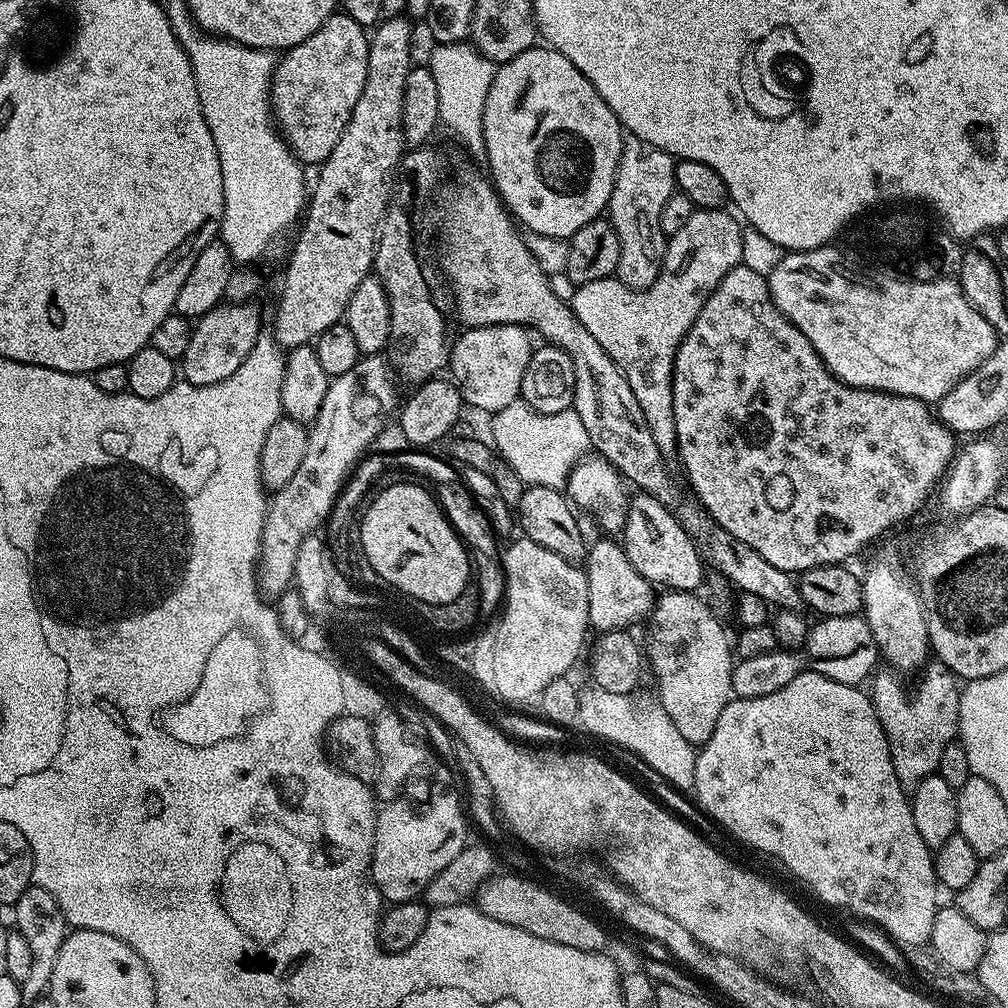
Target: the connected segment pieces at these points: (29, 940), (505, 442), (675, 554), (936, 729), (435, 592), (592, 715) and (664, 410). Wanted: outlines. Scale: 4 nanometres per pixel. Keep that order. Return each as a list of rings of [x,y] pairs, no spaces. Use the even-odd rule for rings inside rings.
[[[34,883],[24,891],[22,898],[18,898],[14,912],[15,931],[20,932],[22,938],[26,938],[26,947],[30,949],[30,975],[20,981],[20,993],[25,1005],[31,1006],[48,992],[48,983],[54,974],[54,961],[58,959],[58,950],[62,950],[62,942],[68,937],[70,925],[62,914],[62,906],[54,893],[42,890],[42,886]]]
[[[518,398],[510,406],[491,413],[490,420],[490,443],[493,449],[502,457],[506,467],[522,478],[526,486],[563,489],[572,469],[589,455],[592,448],[590,434],[586,434],[586,426],[582,426],[582,418],[578,418],[575,410],[542,414]]]
[[[637,491],[631,497],[628,517],[622,529],[622,545],[630,565],[657,589],[696,592],[704,580],[706,561],[700,549],[686,534],[686,530],[682,530],[672,511],[650,494]]]
[[[939,662],[929,663],[919,673],[920,681],[913,692],[906,685],[900,684],[901,677],[895,671],[887,671],[877,671],[871,677],[872,705],[888,739],[894,774],[898,774],[905,789],[911,790],[918,786],[918,782],[922,782],[922,778],[936,772],[938,762],[942,759],[942,750],[950,741],[957,739],[962,688],[957,677],[949,672],[945,664]]]
[[[404,482],[389,483],[384,489],[371,497],[372,505],[365,507],[364,521],[358,524],[358,544],[364,547],[364,556],[373,568],[376,576],[385,576],[385,585],[400,584],[401,590],[414,592],[415,597],[423,601],[443,601],[458,598],[464,588],[470,584],[470,553],[464,541],[457,536],[451,522],[437,505],[435,499],[424,493],[425,485],[404,484]]]
[[[598,687],[592,692],[580,693],[580,724],[592,736],[601,736],[636,756],[641,756],[661,781],[668,781],[679,790],[694,789],[697,749],[682,734],[678,734],[670,714],[661,706],[659,699],[643,700],[640,694],[610,694]]]
[[[724,208],[692,212],[686,226],[667,237],[660,273],[649,288],[627,288],[621,280],[609,278],[579,285],[570,296],[578,322],[590,330],[598,346],[623,370],[638,406],[642,406],[642,418],[646,418],[654,443],[665,458],[676,456],[672,371],[678,346],[694,326],[694,318],[702,314],[702,306],[706,306],[706,298],[718,282],[741,264],[742,224],[729,212]]]

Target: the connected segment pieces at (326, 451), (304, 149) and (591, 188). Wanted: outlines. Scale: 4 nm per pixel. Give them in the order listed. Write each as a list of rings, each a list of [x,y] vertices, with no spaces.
[[[383,355],[363,357],[354,370],[346,370],[346,374],[331,377],[326,398],[322,398],[316,419],[308,428],[306,454],[294,478],[290,478],[286,486],[275,489],[264,516],[258,584],[265,597],[279,598],[293,587],[294,558],[298,556],[298,546],[304,537],[313,535],[319,529],[316,528],[319,524],[321,527],[327,521],[354,466],[371,449],[368,447],[383,430],[388,415],[391,412],[393,415],[398,404],[395,383],[394,369]]]
[[[333,14],[322,26],[314,30],[314,34],[306,38],[306,42],[291,45],[285,51],[288,53],[277,59],[276,69],[272,72],[270,93],[274,123],[279,135],[305,165],[323,164],[326,158],[330,158],[330,150],[338,146],[338,138],[342,138],[342,130],[346,130],[346,122],[350,122],[354,102],[358,102],[362,86],[366,86],[369,39],[369,33],[361,24],[354,22],[354,18]]]
[[[533,46],[497,67],[494,78],[490,82],[490,94],[486,94],[482,130],[485,132],[486,150],[489,152],[491,183],[503,201],[504,207],[527,231],[567,241],[568,237],[573,236],[578,230],[582,230],[582,226],[597,219],[607,209],[608,199],[614,190],[616,171],[624,149],[626,133],[621,128],[614,110],[610,110],[610,106],[606,106],[606,102],[602,102],[602,94],[598,94],[598,90],[594,90],[594,86],[590,86],[586,74],[582,74],[582,70],[578,70],[578,66],[574,66],[574,62],[570,62],[570,58],[566,58],[556,49],[547,46]]]

